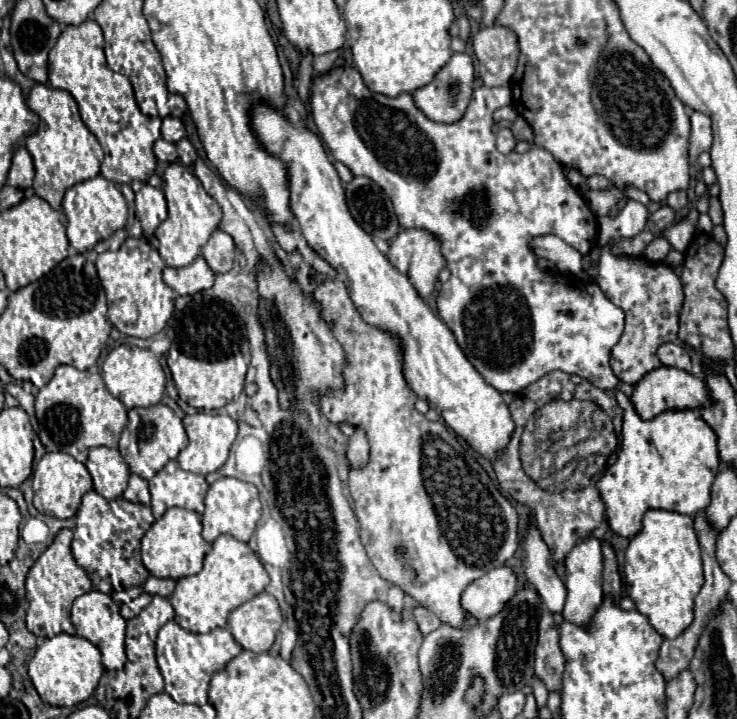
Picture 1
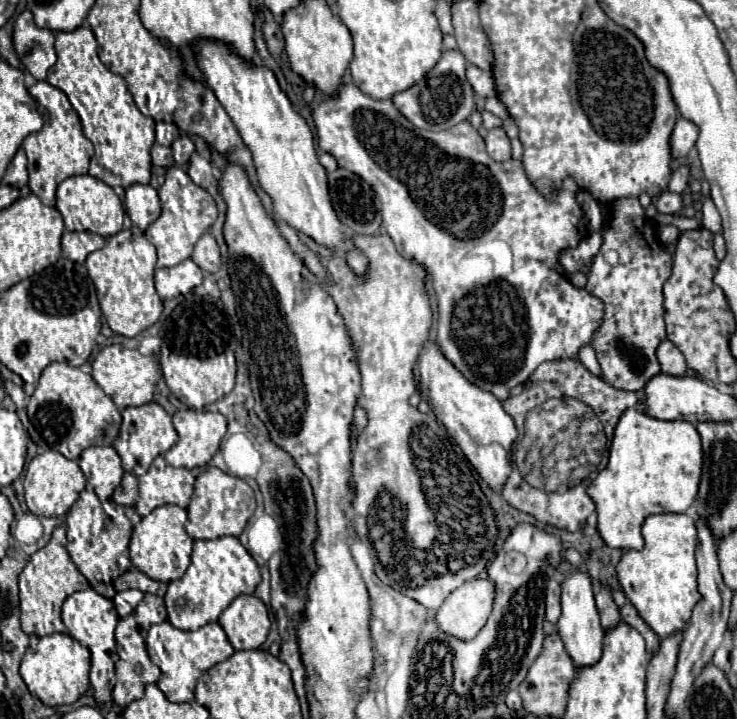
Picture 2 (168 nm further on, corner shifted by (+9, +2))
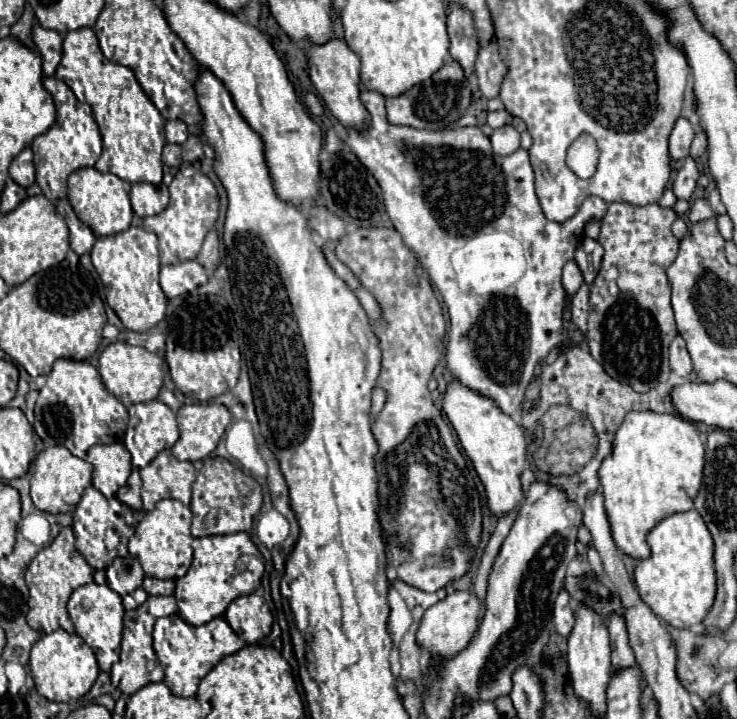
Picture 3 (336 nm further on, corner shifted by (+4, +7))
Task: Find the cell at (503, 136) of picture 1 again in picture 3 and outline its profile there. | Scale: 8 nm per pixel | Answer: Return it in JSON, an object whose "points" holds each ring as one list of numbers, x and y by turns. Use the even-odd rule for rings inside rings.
{"points":[[504,125,500,129,494,129,490,141,492,141,492,147,498,155,510,155,516,149,520,149,520,133,512,125]]}

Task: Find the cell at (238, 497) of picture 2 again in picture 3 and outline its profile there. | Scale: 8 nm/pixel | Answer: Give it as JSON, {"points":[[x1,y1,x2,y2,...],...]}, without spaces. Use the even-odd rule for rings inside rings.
{"points":[[208,457,196,477,192,489,192,537,206,535,230,535,240,531,250,531,254,517,262,507,262,487,254,477,232,465,222,457]]}

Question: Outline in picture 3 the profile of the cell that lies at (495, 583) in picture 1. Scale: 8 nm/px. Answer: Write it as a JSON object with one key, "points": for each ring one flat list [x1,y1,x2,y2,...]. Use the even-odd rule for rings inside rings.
{"points":[[454,591,446,595,442,601,438,601,432,609,428,609,420,621,418,633,416,633,416,643,424,651,428,651,432,657,444,657,452,659,456,653,460,653,474,637,478,629,478,613,480,613,480,603,476,595,470,591]]}

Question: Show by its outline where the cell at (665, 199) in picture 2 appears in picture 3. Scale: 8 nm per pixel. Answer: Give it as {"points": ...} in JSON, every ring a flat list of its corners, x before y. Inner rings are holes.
{"points":[[688,155,688,157,684,159,682,169,678,171,676,181,672,183,672,189,674,189,674,193,676,193,678,199,690,201,690,197,692,197,692,193,694,193,694,189,696,189,698,175,700,175,700,173,698,173,698,165,696,165,694,157]]}

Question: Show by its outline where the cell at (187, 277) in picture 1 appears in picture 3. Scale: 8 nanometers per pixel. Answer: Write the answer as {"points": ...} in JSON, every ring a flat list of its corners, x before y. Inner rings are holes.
{"points":[[184,261,160,269,160,287,168,299,194,291,208,281,206,269,198,261]]}

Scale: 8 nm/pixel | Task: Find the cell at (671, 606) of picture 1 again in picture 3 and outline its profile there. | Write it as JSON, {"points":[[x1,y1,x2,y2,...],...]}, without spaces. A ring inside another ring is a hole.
{"points":[[696,509,670,515,662,519,650,533,650,559,638,563,634,571,636,587,642,601,658,615,660,621,690,629,708,615,716,595,716,573,714,573,714,541,712,535]]}

